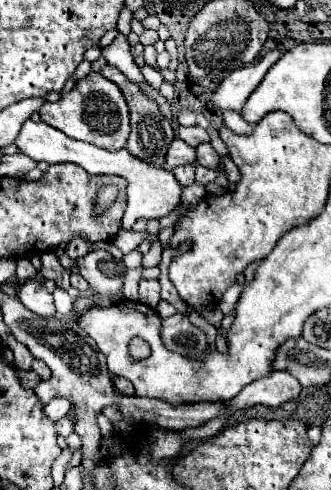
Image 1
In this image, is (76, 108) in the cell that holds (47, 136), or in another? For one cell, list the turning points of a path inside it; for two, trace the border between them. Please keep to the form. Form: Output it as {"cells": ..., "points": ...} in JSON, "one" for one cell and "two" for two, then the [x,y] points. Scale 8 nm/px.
{"cells":"two","points":[[41,119],[46,124],[61,130],[74,140],[89,142],[94,146],[99,146],[109,151],[121,150],[126,147]]}

